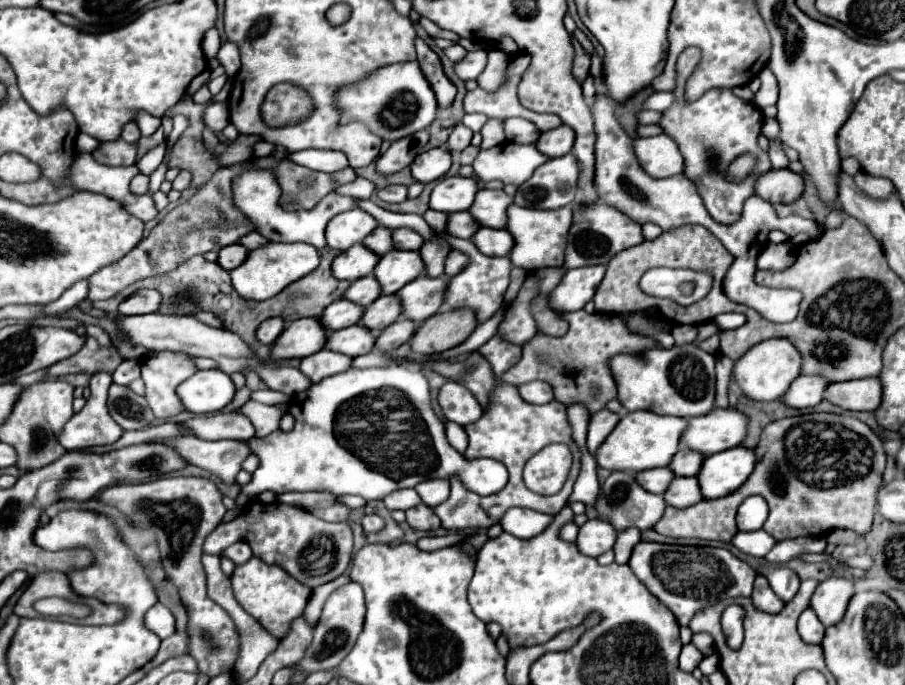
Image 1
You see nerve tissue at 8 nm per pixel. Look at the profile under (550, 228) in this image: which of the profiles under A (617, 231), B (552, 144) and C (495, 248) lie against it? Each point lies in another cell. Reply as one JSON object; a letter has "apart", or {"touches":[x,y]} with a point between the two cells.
{"A":{"touches":[568,236]},"B":"apart","C":{"touches":[513,240]}}

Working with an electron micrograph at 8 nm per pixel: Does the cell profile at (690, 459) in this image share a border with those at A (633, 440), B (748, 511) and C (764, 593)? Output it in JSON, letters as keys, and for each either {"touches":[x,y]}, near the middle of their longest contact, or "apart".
{"A":{"touches":[675,454]},"B":"apart","C":"apart"}

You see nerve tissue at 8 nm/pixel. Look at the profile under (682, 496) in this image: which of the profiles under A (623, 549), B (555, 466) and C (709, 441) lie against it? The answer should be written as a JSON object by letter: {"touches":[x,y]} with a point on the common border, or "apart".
{"A":"apart","B":"apart","C":"apart"}

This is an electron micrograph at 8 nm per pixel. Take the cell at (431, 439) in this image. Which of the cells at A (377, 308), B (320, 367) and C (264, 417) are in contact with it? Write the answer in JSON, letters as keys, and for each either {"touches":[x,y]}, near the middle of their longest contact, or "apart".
{"A":"apart","B":{"touches":[331,375]},"C":{"touches":[266,435]}}

